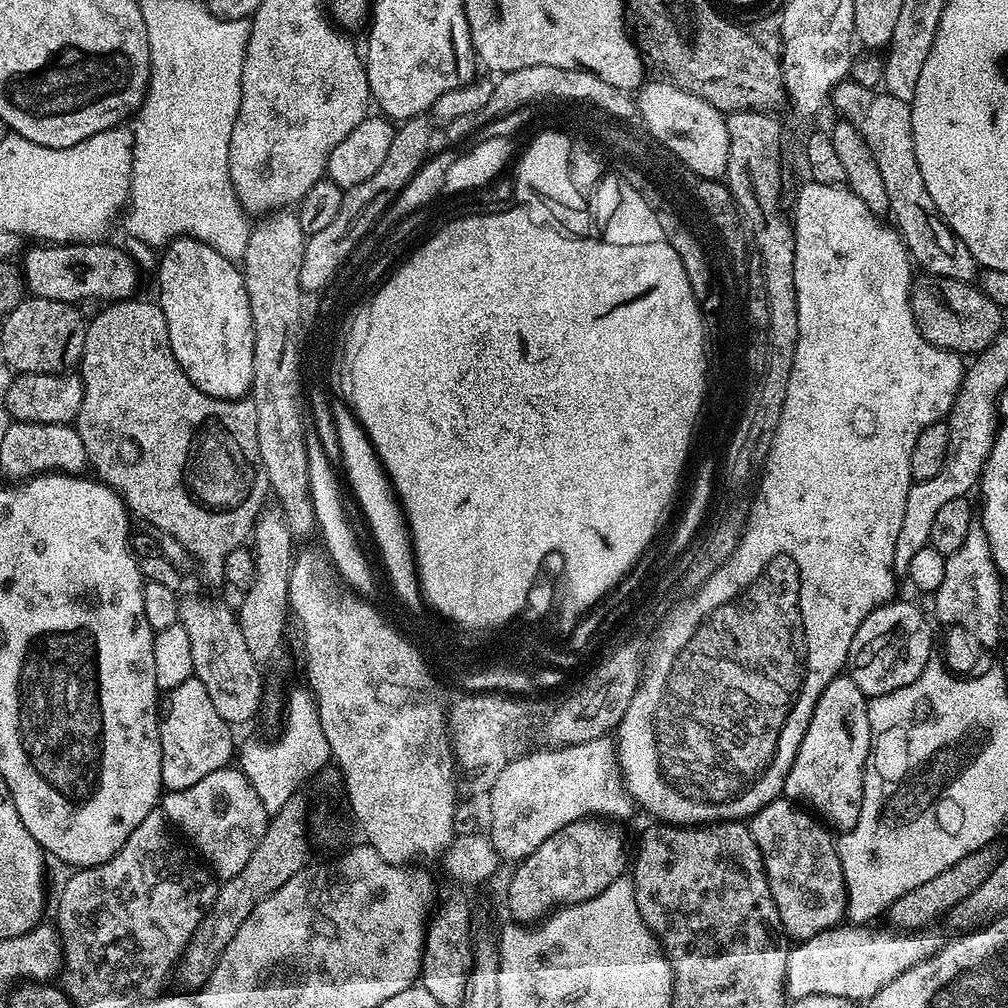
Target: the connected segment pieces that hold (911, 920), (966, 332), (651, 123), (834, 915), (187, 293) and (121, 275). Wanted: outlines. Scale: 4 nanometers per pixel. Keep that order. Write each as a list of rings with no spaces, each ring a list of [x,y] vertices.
[[[995,843],[982,846],[966,854],[966,858],[954,862],[954,866],[942,870],[938,878],[930,878],[930,882],[922,882],[922,886],[914,886],[914,890],[902,894],[902,898],[893,902],[892,907],[886,913],[887,919],[892,919],[896,923],[893,925],[900,930],[927,929],[931,925],[928,923],[935,916],[943,917],[951,908],[962,903],[967,896],[974,894],[974,890],[978,890],[978,886],[982,886],[982,882],[986,882],[990,874],[994,874],[1002,855],[1001,849],[998,850],[996,847]]]
[[[927,274],[913,279],[912,311],[916,314],[916,325],[926,342],[957,354],[985,352],[1005,327],[1002,309],[975,283],[966,280]]]
[[[647,81],[636,96],[637,111],[649,128],[649,135],[678,157],[689,173],[710,180],[721,179],[727,173],[729,160],[725,115],[701,96],[665,81]]]
[[[787,798],[770,801],[762,811],[751,817],[750,827],[754,842],[758,842],[758,850],[762,854],[764,873],[770,894],[774,898],[774,906],[778,906],[781,929],[785,933],[788,931],[793,936],[793,941],[799,942],[809,940],[828,928],[837,927],[846,916],[848,891],[844,889],[842,862],[836,852],[837,841],[833,833],[815,815],[809,814]]]
[[[177,238],[163,249],[162,255],[158,303],[166,318],[174,358],[178,358],[186,378],[190,378],[198,390],[219,400],[247,397],[252,390],[254,374],[254,330],[243,271],[201,240]]]
[[[93,242],[90,244],[52,244],[51,246],[32,246],[22,256],[22,271],[27,291],[33,296],[54,298],[58,302],[76,304],[80,300],[104,300],[100,302],[115,302],[127,300],[136,288],[137,261],[128,255],[123,247],[115,248],[109,242]]]

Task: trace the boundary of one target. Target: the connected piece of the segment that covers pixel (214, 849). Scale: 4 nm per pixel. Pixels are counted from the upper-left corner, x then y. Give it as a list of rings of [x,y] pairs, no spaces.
[[[236,766],[214,770],[187,790],[168,792],[162,800],[162,811],[169,825],[177,824],[192,839],[191,847],[221,881],[234,878],[250,862],[250,854],[254,854],[270,819],[254,786]]]

